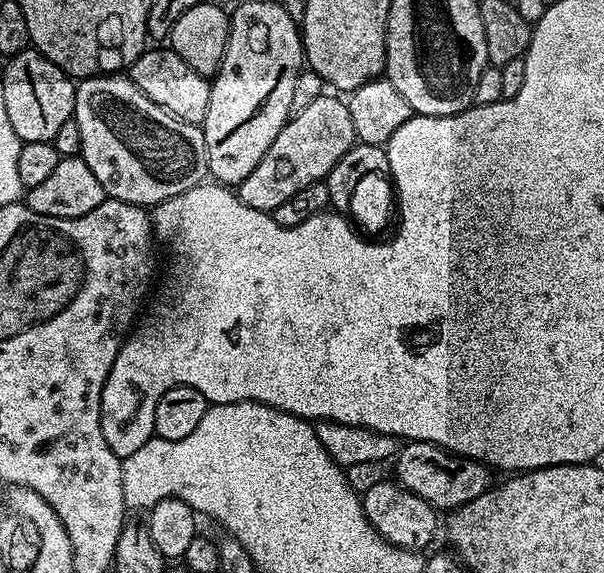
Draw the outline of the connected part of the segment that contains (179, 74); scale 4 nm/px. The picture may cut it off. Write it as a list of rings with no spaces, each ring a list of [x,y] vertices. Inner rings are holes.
[[[152,46],[141,52],[130,69],[130,78],[150,102],[162,106],[174,118],[187,124],[203,125],[206,110],[210,106],[210,90],[212,89],[209,77],[198,74],[198,70],[190,70],[178,54],[174,54],[167,46]]]

